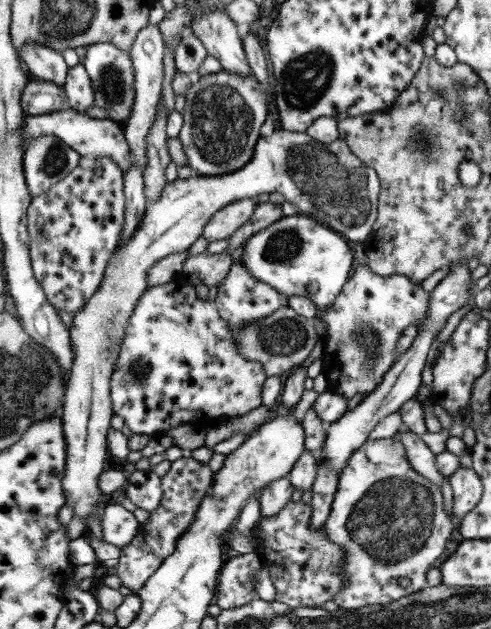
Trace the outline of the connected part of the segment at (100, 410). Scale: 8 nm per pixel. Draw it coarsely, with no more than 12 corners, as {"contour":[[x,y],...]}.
{"contour":[[279,130],[237,172],[167,182],[69,327],[63,488],[99,496],[112,374],[151,268],[273,192],[352,244],[381,180],[346,140]]}

